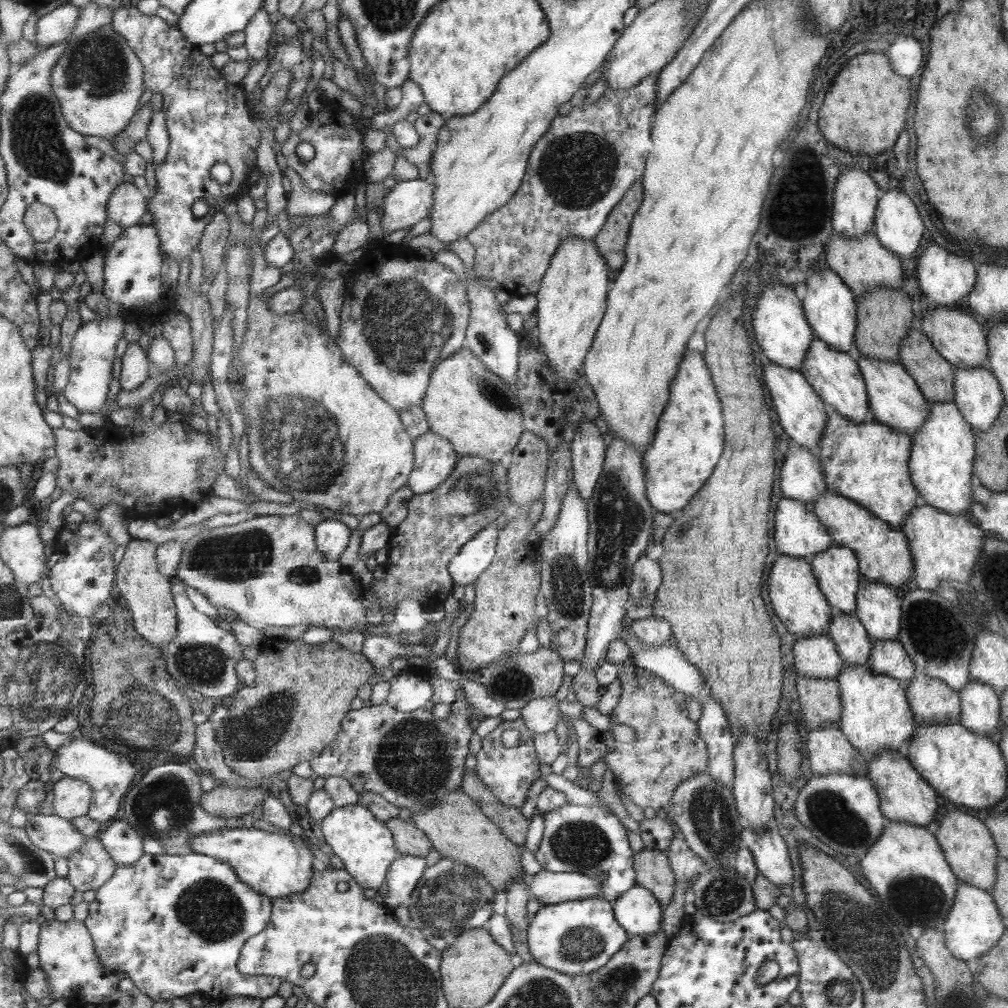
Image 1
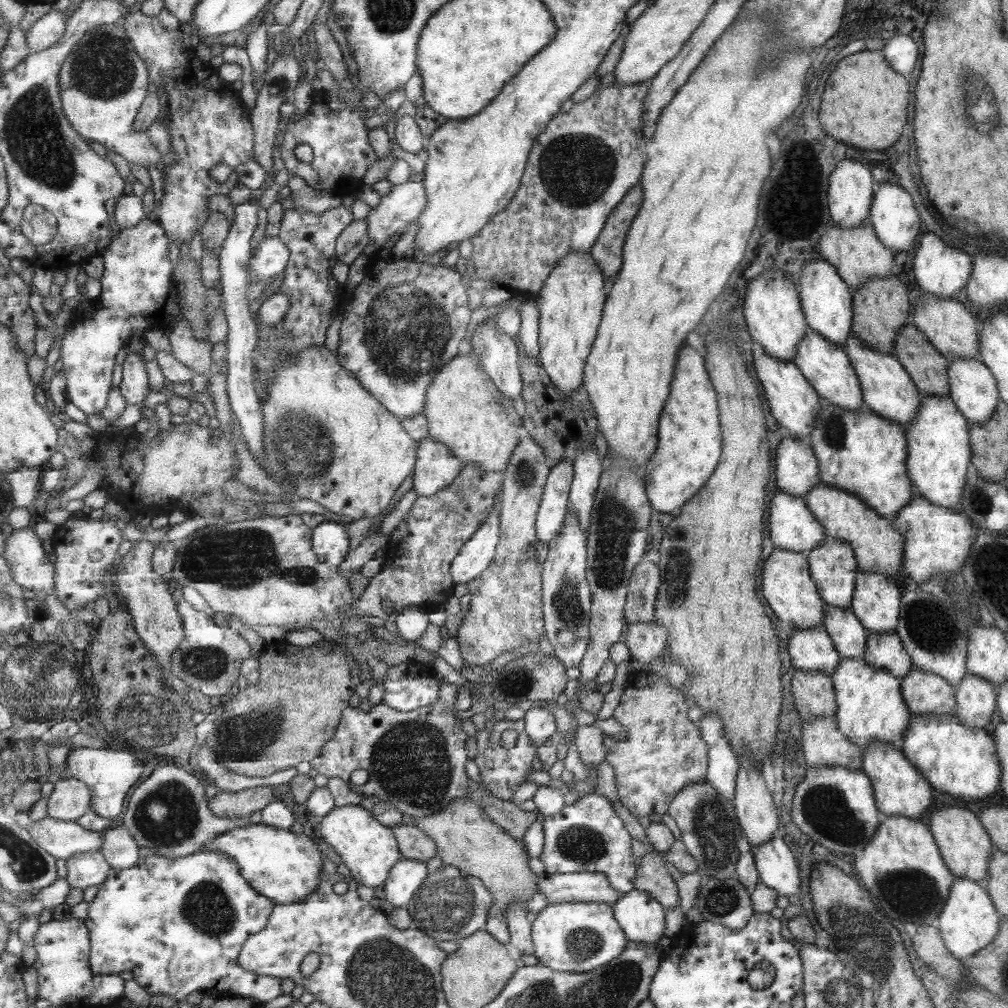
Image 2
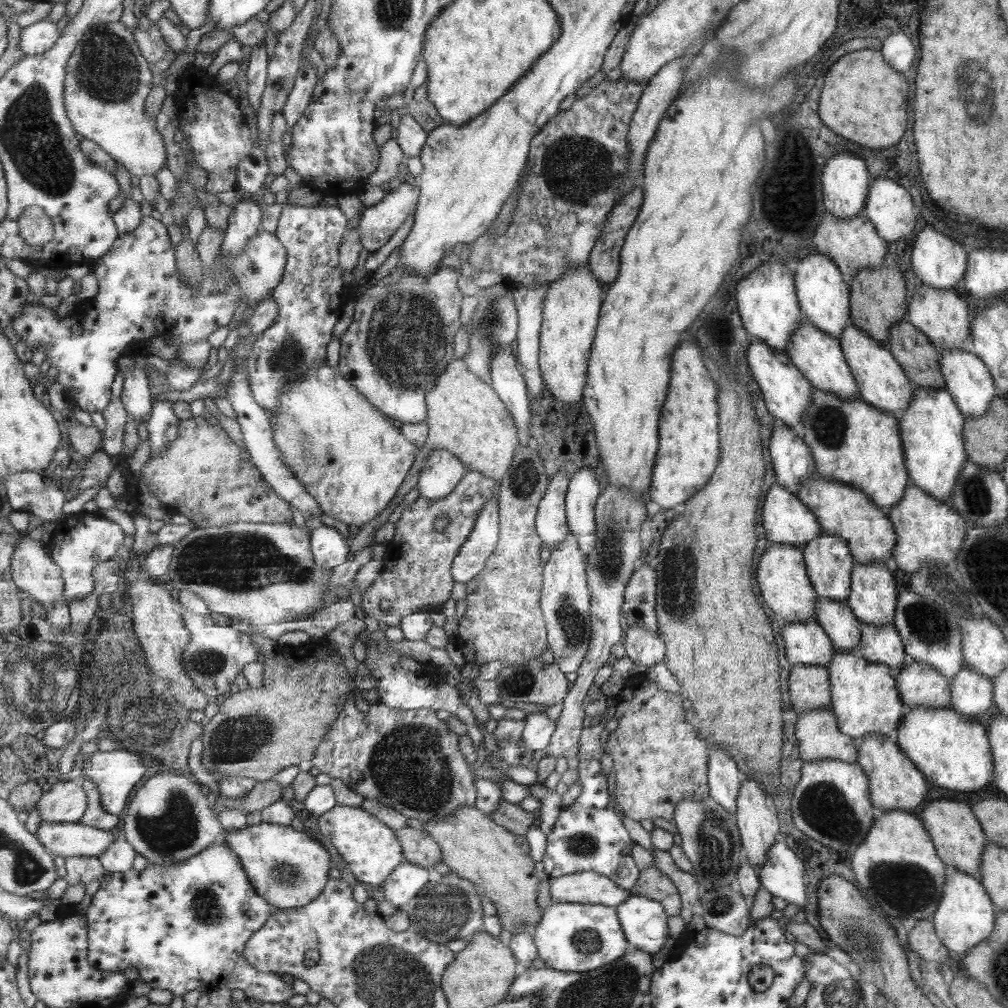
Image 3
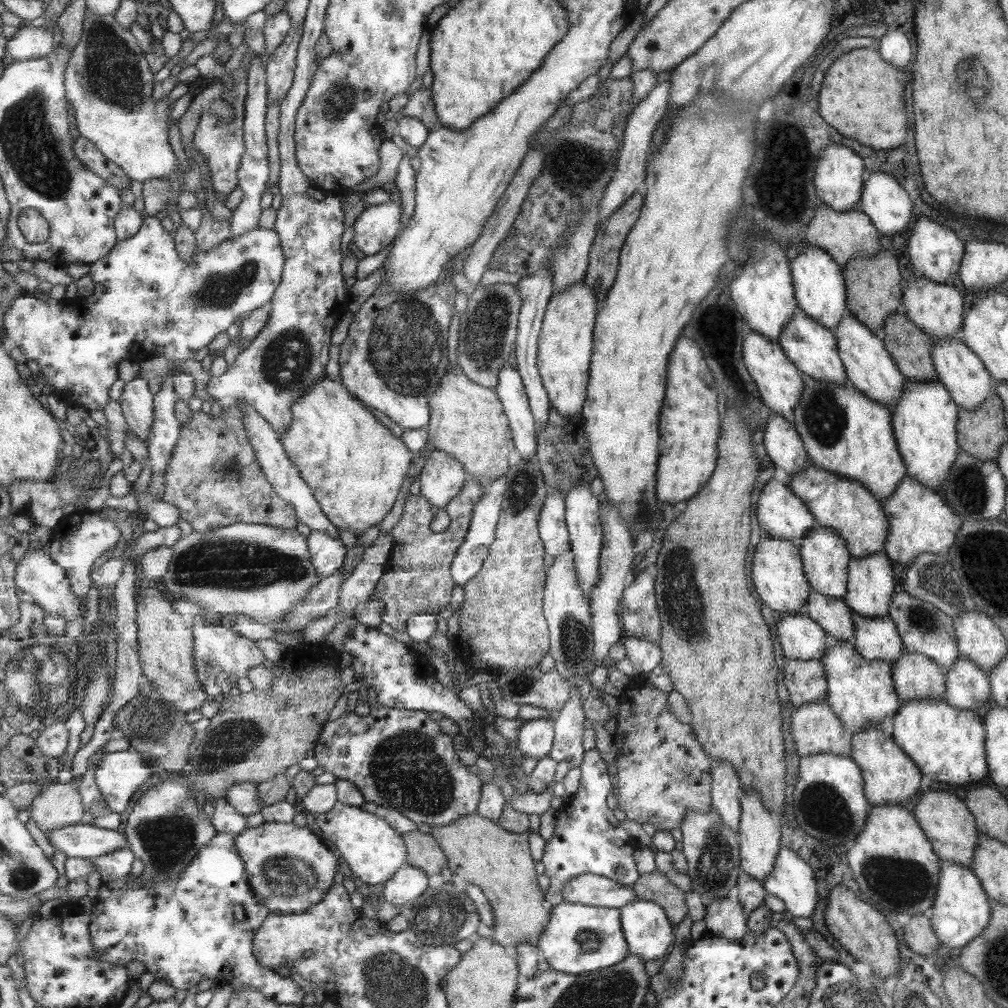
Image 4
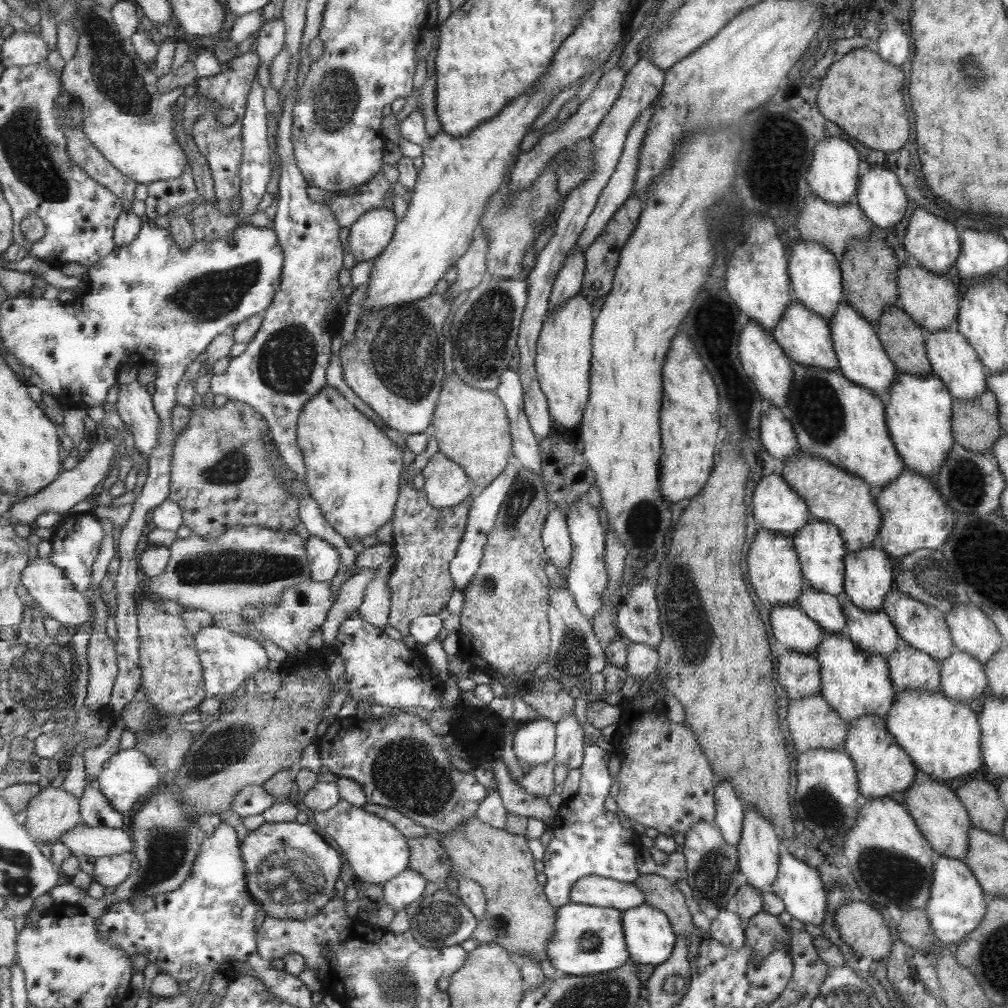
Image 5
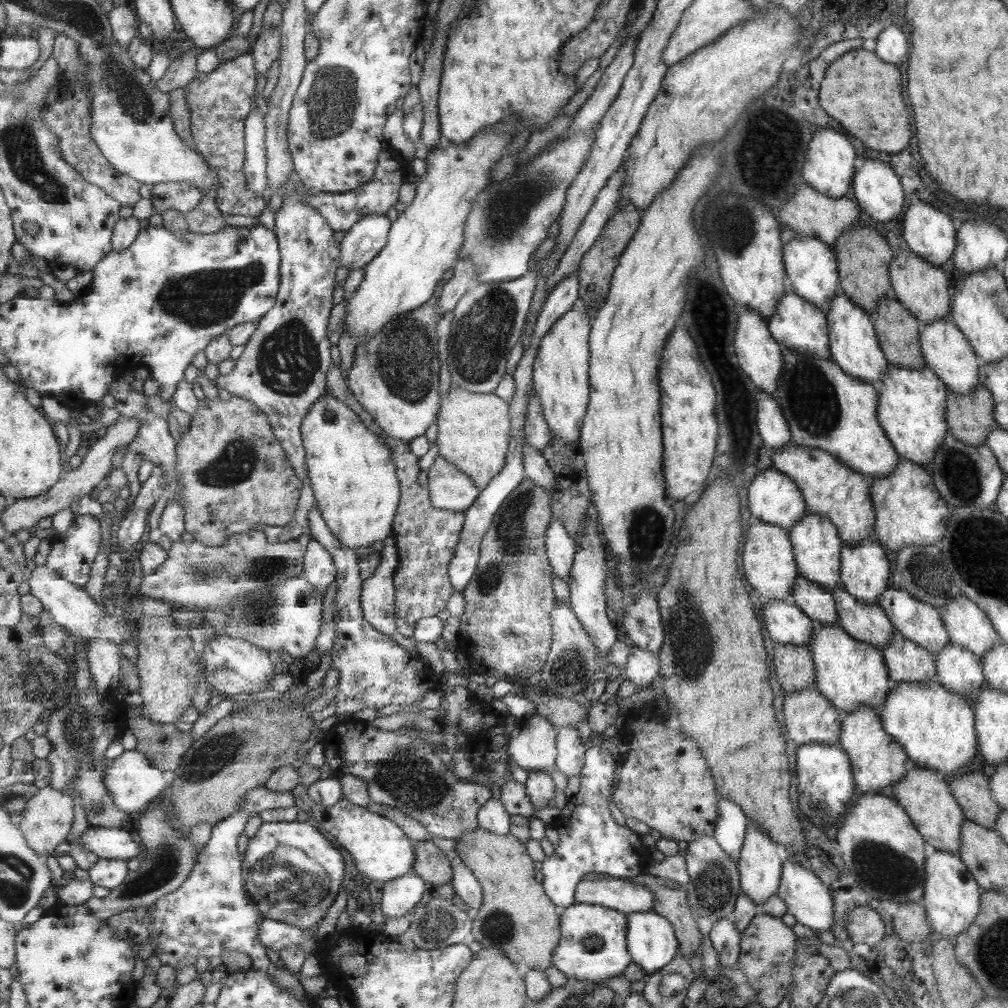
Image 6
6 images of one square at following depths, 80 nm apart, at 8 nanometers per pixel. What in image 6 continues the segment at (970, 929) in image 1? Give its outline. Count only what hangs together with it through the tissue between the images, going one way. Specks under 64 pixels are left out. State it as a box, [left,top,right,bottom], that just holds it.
[921,849,981,941]

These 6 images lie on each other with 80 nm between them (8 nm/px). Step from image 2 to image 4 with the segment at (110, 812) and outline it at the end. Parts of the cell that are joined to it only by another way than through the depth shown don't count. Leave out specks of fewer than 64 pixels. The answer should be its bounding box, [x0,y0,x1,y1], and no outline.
[96,748,151,814]

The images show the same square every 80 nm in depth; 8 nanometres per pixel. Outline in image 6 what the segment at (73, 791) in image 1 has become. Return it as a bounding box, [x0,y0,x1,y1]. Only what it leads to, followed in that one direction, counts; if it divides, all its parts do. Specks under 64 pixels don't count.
[19,784,75,858]

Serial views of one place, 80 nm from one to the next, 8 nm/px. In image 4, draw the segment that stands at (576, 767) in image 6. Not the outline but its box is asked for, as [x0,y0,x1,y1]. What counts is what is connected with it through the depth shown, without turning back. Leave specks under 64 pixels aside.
[548,687,584,767]

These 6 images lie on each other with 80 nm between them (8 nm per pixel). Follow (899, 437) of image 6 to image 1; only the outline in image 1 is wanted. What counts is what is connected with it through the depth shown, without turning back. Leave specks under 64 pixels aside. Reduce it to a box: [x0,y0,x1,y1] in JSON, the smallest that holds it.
[908,402,975,517]

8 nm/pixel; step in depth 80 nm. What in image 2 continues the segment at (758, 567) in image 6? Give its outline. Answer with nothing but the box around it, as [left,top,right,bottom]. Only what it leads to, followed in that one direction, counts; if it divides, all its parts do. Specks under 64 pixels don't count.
[761,548,824,632]

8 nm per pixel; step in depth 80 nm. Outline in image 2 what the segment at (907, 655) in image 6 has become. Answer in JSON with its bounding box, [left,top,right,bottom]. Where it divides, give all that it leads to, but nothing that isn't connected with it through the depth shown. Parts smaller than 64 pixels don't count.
[901,670,956,716]

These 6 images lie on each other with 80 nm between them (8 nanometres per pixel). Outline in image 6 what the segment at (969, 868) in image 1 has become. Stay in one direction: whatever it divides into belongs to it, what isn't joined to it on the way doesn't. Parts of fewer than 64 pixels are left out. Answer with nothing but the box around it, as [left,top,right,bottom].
[892,765,964,854]

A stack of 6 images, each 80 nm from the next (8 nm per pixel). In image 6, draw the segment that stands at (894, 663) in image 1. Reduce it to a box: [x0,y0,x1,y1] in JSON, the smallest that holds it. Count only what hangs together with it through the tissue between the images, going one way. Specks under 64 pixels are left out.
[831,585,893,652]

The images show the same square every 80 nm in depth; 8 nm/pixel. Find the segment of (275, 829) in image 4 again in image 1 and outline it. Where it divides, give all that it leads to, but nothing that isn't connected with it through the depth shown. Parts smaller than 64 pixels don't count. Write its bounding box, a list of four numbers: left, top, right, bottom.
[190,826,319,899]

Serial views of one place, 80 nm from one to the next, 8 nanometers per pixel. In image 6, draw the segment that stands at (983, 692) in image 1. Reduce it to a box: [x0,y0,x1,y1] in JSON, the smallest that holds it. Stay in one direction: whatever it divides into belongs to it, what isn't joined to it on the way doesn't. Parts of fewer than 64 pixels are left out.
[933,643,983,694]

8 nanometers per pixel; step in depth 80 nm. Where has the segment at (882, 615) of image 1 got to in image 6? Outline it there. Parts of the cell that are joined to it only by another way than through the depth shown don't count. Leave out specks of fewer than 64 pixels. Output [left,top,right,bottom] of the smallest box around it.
[840,536,889,605]

